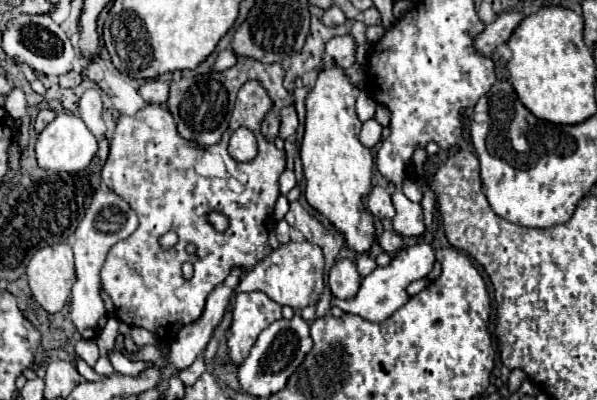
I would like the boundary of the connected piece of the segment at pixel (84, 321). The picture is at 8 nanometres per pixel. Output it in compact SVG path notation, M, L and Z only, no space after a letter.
M96 190L94 200L90 204L90 208L86 210L84 220L80 222L76 234L74 234L74 262L76 262L76 282L72 288L72 322L76 326L76 330L82 334L82 338L96 338L100 334L100 330L106 324L106 308L104 308L104 300L100 296L102 292L102 284L100 284L100 270L102 264L106 260L108 250L120 242L126 240L134 230L138 228L138 216L136 212L114 192L104 192L104 190Z

